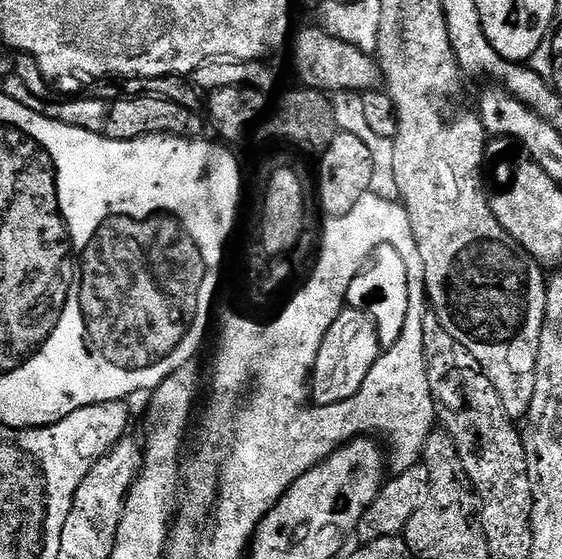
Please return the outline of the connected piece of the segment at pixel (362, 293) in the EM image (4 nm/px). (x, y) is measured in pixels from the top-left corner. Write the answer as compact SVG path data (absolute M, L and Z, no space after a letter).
M383 244L376 248L372 265L352 279L350 290L347 291L347 307L371 316L378 328L381 347L386 350L396 345L408 317L409 267L403 251L397 245Z

